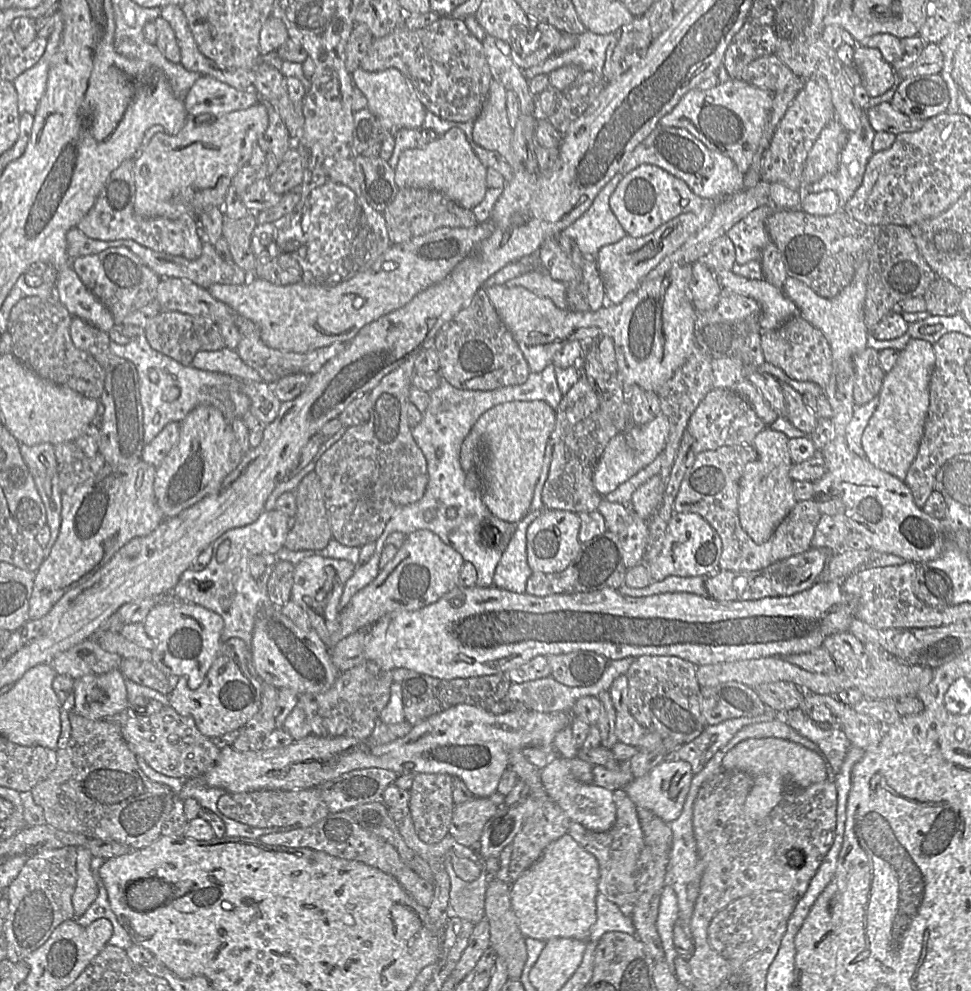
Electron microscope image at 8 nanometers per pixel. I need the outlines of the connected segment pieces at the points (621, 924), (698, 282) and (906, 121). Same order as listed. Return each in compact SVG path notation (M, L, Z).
M602 894L596 897L596 916L589 937L590 941L594 942L594 949L606 932L619 931L630 935L637 934L632 917L624 915L616 904L610 902Z
M702 263L692 264L690 290L698 312L713 309L719 302L722 288L715 275Z
M889 102L871 107L865 111L872 129L878 132L888 132L895 135L915 132L925 124L925 120L910 118L895 109Z

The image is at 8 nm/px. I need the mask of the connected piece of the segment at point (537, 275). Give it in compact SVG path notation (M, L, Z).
M542 269L529 271L504 284L507 287L524 287L538 296L552 300L561 309L567 308L566 285L553 279Z

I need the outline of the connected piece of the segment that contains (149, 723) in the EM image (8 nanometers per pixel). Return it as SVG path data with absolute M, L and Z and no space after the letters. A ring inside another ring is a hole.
M164 706L151 716L139 716L125 709L111 719L117 722L129 748L141 756L155 771L169 777L201 777L218 761L221 750L200 733L192 717L178 714L171 706Z

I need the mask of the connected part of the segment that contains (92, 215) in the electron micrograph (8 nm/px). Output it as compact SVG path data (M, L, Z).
M134 157L124 160L109 176L94 206L77 223L76 227L86 236L103 241L133 240L157 252L183 256L188 260L200 257L203 249L201 226L197 218L182 216L178 219L164 217L142 218L135 214L136 185Z

